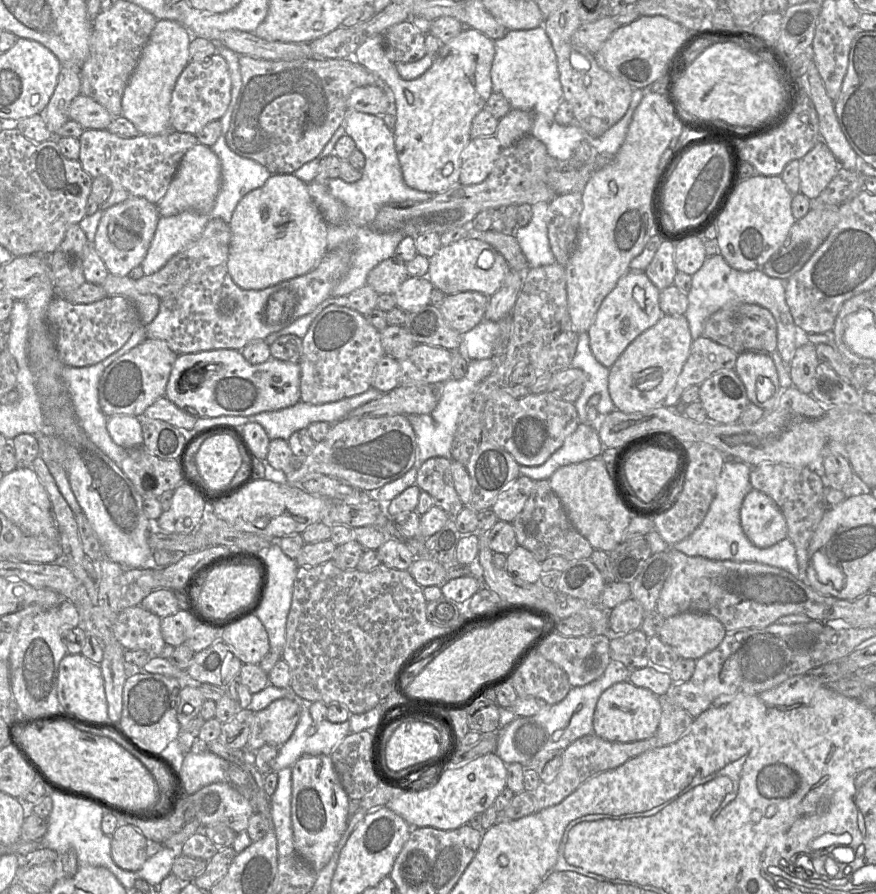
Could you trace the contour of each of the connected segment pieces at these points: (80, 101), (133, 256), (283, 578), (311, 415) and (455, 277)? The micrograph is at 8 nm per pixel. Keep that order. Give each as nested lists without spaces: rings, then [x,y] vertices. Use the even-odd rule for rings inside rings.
[[[76,96],[70,105],[70,120],[86,129],[106,129],[114,119],[108,110],[88,96]]]
[[[130,196],[103,212],[93,245],[110,274],[126,276],[133,268],[142,264],[160,217],[155,204],[138,196]]]
[[[275,543],[257,552],[255,558],[261,565],[263,583],[258,601],[251,615],[257,616],[264,625],[268,634],[270,652],[282,654],[285,645],[286,621],[291,606],[296,572],[299,566],[294,559],[285,555]]]
[[[370,388],[369,390],[358,394],[356,396],[344,398],[335,402],[329,402],[324,404],[309,404],[302,401],[299,401],[297,404],[284,408],[277,411],[268,411],[256,414],[256,416],[228,416],[228,417],[220,417],[220,418],[198,418],[196,420],[194,430],[200,429],[210,425],[223,425],[228,426],[233,429],[239,428],[239,426],[243,426],[250,422],[255,422],[260,424],[264,430],[266,431],[270,440],[274,439],[282,439],[288,441],[292,434],[295,432],[307,428],[309,425],[316,422],[329,422],[336,423],[345,417],[354,409],[373,401],[379,397],[381,397],[384,393]]]
[[[463,238],[451,245],[441,247],[429,258],[427,278],[435,289],[446,296],[475,291],[487,296],[494,294],[503,283],[510,267],[505,258],[491,245],[477,238]]]

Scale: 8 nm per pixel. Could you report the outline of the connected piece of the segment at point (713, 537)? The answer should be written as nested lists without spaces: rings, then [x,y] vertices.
[[[725,458],[718,479],[715,497],[701,524],[684,540],[674,544],[674,548],[687,556],[701,556],[711,560],[732,560],[736,562],[757,562],[782,568],[795,577],[799,576],[796,548],[789,538],[767,548],[754,546],[746,537],[740,523],[740,508],[745,496],[753,489],[749,474],[751,466]]]

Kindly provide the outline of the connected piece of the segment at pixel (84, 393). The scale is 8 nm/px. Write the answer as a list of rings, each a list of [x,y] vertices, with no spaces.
[[[145,326],[137,328],[128,341],[116,352],[104,360],[90,366],[73,367],[64,365],[61,371],[68,398],[73,407],[74,413],[80,426],[85,431],[88,438],[107,456],[109,456],[120,467],[120,463],[126,456],[126,450],[114,443],[106,426],[107,416],[103,413],[99,403],[98,386],[105,369],[117,358],[129,352],[132,348],[142,343],[147,338]]]

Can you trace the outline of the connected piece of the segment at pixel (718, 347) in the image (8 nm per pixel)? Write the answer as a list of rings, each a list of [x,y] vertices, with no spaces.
[[[707,337],[692,340],[689,356],[677,378],[676,384],[661,403],[662,407],[679,404],[683,391],[721,370],[734,369],[739,353]]]

